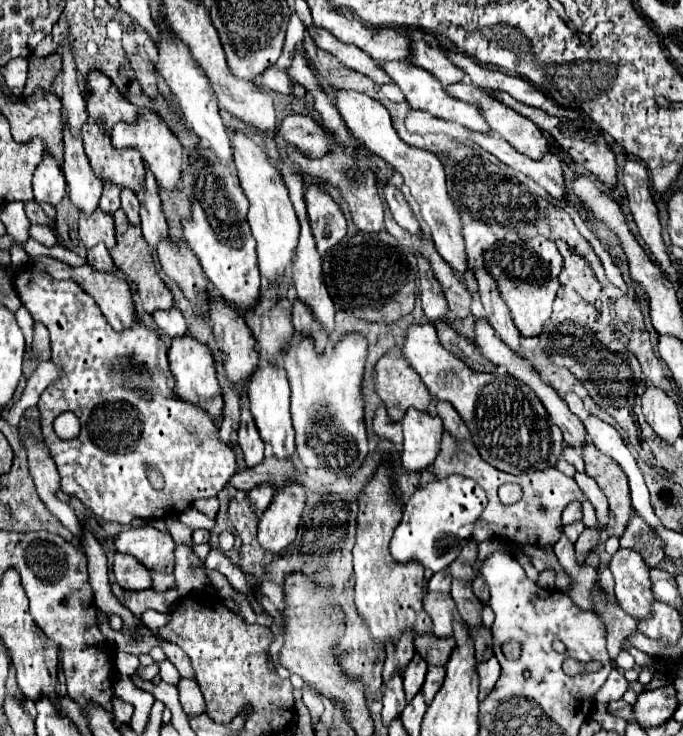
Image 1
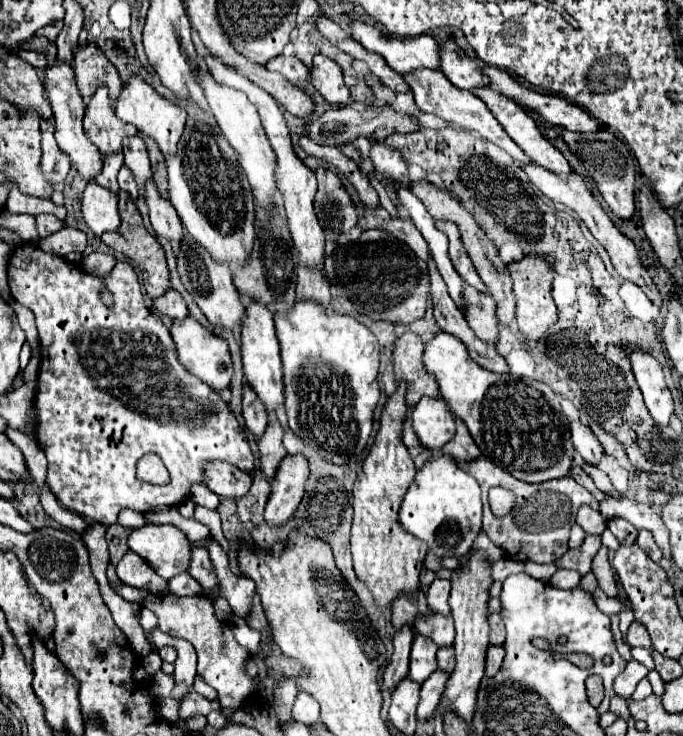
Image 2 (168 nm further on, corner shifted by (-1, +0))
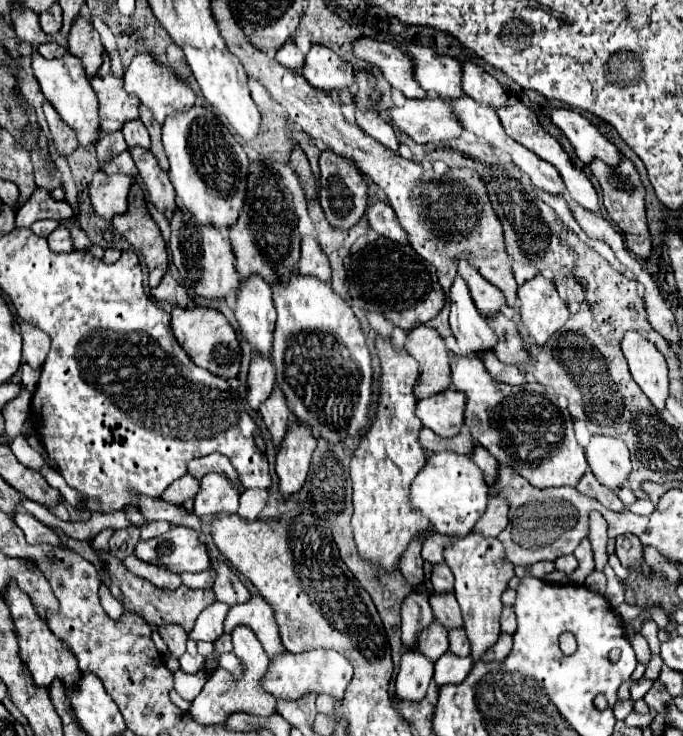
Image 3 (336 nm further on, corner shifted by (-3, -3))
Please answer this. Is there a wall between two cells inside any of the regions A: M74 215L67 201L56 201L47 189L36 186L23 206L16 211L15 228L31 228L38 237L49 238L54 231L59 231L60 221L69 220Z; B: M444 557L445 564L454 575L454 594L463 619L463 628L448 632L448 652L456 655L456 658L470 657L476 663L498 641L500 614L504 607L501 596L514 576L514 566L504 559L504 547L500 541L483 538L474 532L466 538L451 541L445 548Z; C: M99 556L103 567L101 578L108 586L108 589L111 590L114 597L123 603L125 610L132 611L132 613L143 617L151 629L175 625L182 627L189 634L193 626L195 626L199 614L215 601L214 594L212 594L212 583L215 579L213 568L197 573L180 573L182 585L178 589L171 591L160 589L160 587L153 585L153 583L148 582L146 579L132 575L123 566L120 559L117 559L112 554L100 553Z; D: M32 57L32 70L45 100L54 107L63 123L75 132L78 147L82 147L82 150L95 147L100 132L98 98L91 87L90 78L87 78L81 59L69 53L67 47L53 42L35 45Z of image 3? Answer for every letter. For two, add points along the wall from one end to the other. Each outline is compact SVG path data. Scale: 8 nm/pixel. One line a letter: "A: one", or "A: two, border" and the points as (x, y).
A: two, border (58, 222), (50, 218), (42, 218), (37, 220), (31, 227)
B: two, border (463, 628), (463, 633), (469, 646), (469, 656)
C: two, border (182, 585), (195, 589), (211, 589)
D: two, border (34, 51), (48, 59), (67, 52)

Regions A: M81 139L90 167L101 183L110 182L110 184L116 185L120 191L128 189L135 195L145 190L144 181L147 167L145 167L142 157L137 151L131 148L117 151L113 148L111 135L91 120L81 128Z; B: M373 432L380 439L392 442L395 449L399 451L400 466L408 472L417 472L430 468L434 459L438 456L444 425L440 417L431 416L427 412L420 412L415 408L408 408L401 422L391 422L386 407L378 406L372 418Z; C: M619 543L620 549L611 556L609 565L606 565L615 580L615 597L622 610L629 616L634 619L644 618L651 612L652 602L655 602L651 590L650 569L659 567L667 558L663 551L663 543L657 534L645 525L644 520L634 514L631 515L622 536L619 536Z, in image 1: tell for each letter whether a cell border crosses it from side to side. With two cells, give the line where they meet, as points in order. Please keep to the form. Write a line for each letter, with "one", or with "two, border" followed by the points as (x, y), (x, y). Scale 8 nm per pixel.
A: one
B: two, border (401, 422), (402, 444), (400, 451)
C: two, border (621, 548), (633, 549), (641, 556), (649, 569)

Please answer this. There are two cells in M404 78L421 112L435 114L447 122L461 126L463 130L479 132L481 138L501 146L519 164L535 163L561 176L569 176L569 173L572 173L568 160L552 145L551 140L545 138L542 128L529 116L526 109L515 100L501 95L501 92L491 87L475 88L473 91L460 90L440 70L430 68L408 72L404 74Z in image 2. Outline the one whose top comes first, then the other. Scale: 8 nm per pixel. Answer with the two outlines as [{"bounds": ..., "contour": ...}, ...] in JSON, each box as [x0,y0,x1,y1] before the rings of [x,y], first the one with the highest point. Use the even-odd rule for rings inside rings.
[{"bounds":[404,68,531,165],"contour":[[[420,68],[414,72],[408,72],[404,74],[405,81],[408,83],[408,87],[411,88],[411,91],[414,96],[415,104],[421,112],[429,112],[429,114],[435,114],[447,122],[453,122],[457,126],[461,126],[463,130],[475,130],[481,134],[481,138],[501,146],[515,162],[519,164],[527,165],[531,164],[529,156],[527,153],[523,152],[511,137],[509,137],[504,128],[499,124],[499,121],[495,119],[490,112],[489,107],[485,102],[481,101],[481,98],[474,96],[472,91],[469,90],[460,90],[447,79],[440,72],[440,70],[433,70],[430,68]]]},{"bounds":[472,87,572,176],"contour":[[[481,87],[475,88],[472,91],[474,96],[481,98],[482,102],[485,102],[487,107],[489,107],[490,112],[495,119],[499,121],[499,124],[504,128],[505,133],[511,137],[511,140],[527,153],[530,161],[532,163],[538,164],[546,170],[553,172],[554,174],[559,174],[561,176],[569,176],[572,173],[571,166],[569,166],[568,160],[565,156],[552,145],[552,141],[545,138],[542,128],[538,126],[538,123],[529,116],[526,109],[522,107],[513,99],[501,95],[501,92],[491,89],[491,87]]]}]

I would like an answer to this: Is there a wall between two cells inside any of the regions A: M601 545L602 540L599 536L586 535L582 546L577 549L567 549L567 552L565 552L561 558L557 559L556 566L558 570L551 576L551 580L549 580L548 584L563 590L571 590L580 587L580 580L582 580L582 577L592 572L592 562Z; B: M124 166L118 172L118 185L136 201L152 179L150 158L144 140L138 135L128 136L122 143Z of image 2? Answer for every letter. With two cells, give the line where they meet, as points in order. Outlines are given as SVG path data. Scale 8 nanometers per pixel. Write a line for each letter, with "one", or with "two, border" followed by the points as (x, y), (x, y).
A: two, border (558, 568), (572, 568), (582, 576)
B: two, border (124, 166), (129, 168), (141, 192)

